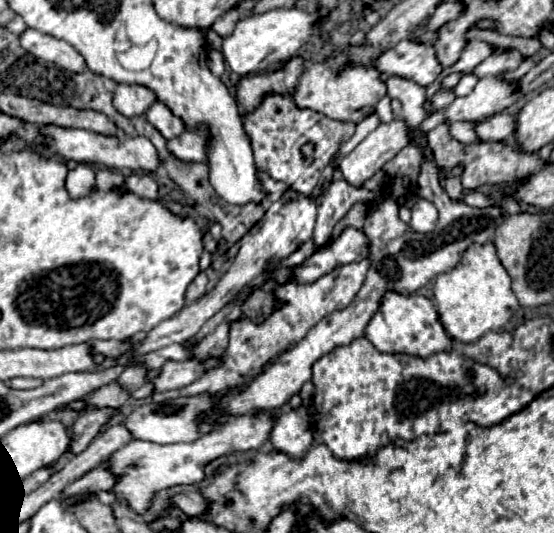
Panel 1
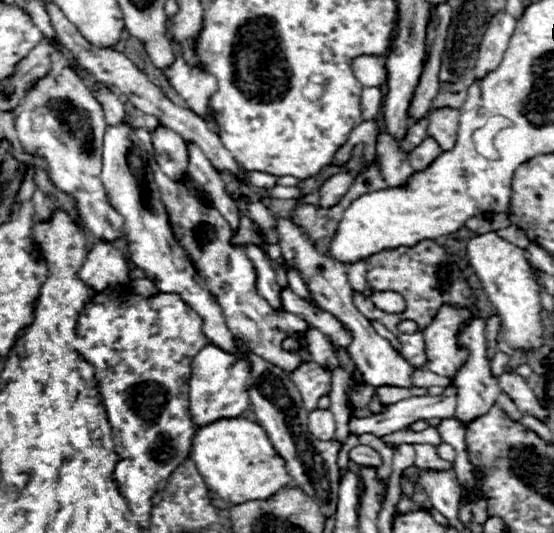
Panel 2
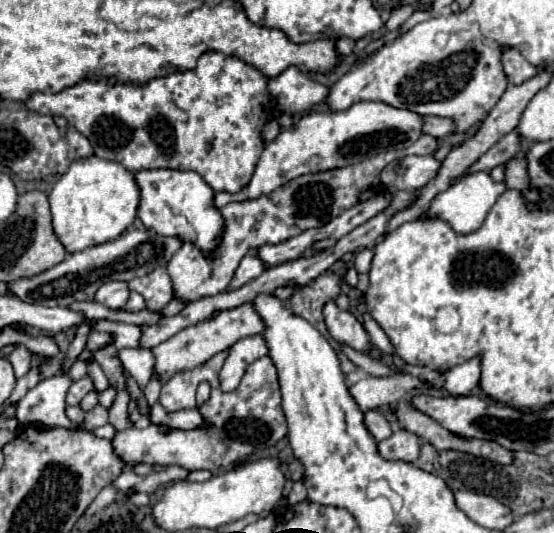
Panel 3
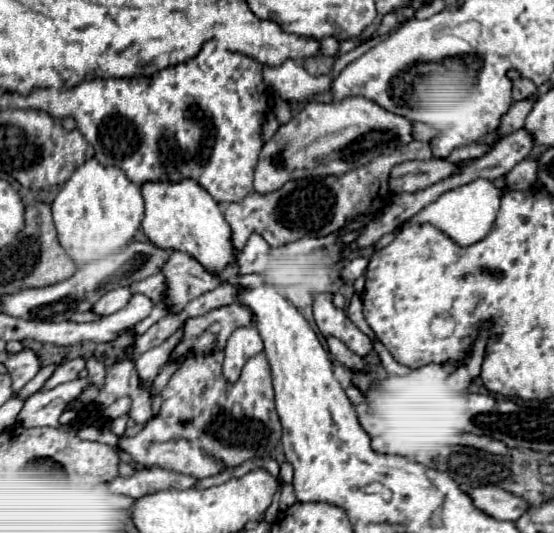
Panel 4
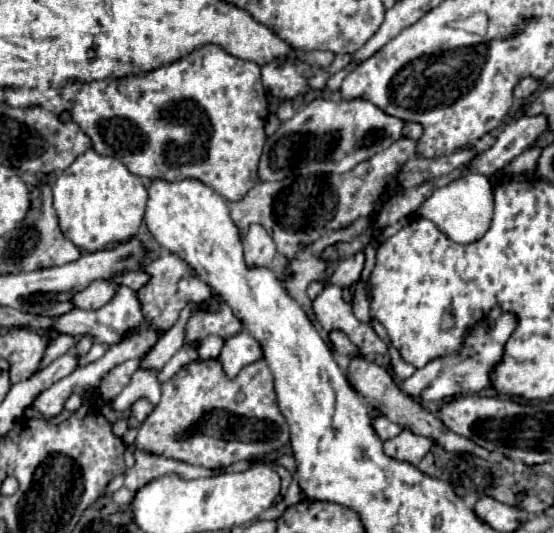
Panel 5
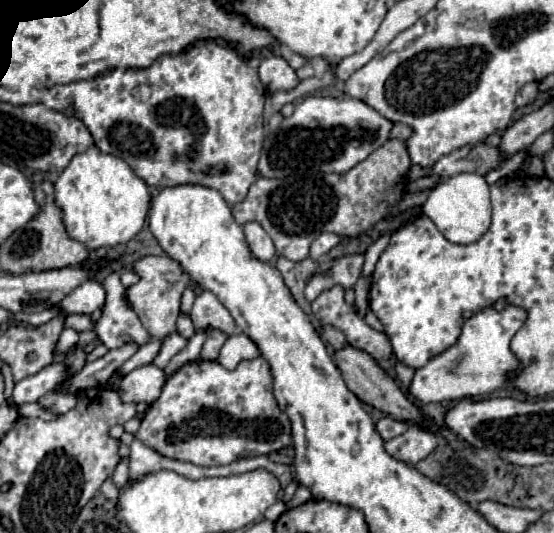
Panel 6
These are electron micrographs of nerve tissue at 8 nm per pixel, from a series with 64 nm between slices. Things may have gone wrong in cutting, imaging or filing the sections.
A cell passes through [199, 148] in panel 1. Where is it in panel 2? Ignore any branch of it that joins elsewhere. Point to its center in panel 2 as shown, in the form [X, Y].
[395, 166]

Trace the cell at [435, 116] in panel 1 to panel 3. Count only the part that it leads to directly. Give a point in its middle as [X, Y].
[77, 392]

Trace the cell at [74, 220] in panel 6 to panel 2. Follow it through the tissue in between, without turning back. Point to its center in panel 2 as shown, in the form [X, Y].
[235, 456]

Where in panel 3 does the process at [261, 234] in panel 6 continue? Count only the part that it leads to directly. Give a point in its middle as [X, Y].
[250, 268]

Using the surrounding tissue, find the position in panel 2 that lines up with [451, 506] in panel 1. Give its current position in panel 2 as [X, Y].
[37, 441]

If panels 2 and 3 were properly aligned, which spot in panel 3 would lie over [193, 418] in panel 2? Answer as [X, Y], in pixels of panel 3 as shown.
[135, 167]

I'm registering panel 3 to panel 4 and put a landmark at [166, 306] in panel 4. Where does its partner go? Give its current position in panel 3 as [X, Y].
[160, 308]

